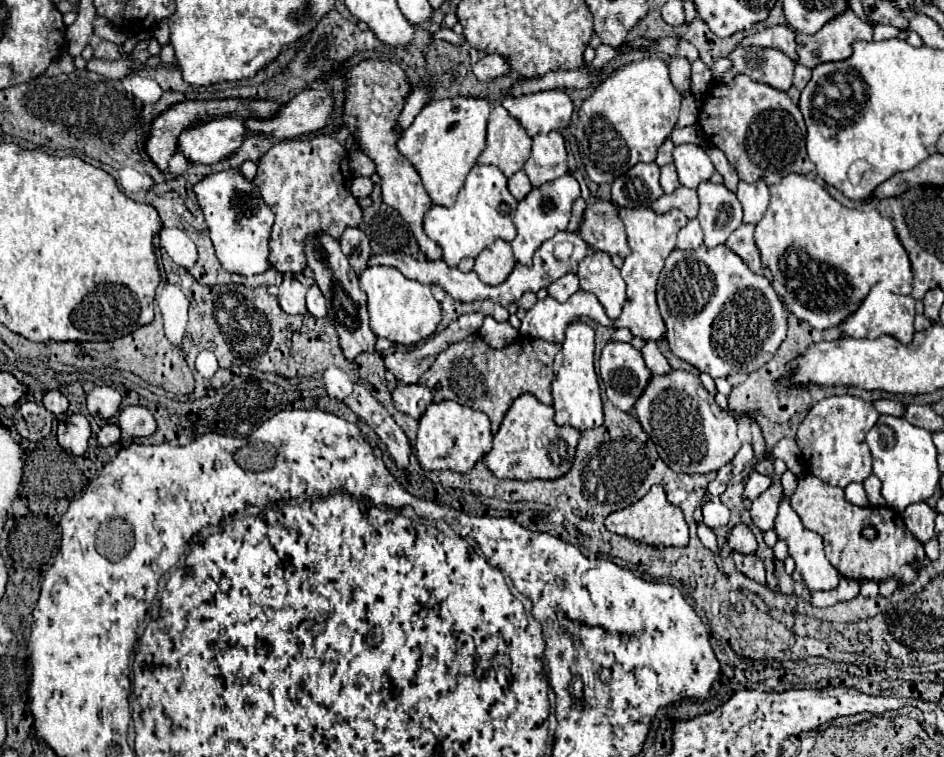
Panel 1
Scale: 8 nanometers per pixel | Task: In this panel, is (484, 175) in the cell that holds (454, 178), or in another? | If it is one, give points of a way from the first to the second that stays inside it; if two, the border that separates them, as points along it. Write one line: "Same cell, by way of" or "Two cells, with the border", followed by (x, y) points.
Two cells, with the border (433, 204), (447, 207), (453, 206), (456, 203), (458, 194), (464, 187), (470, 170), (477, 163)

